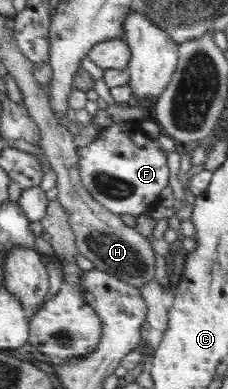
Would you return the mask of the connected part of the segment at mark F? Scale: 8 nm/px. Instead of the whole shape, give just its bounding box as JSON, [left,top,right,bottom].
[77,121,169,217]

